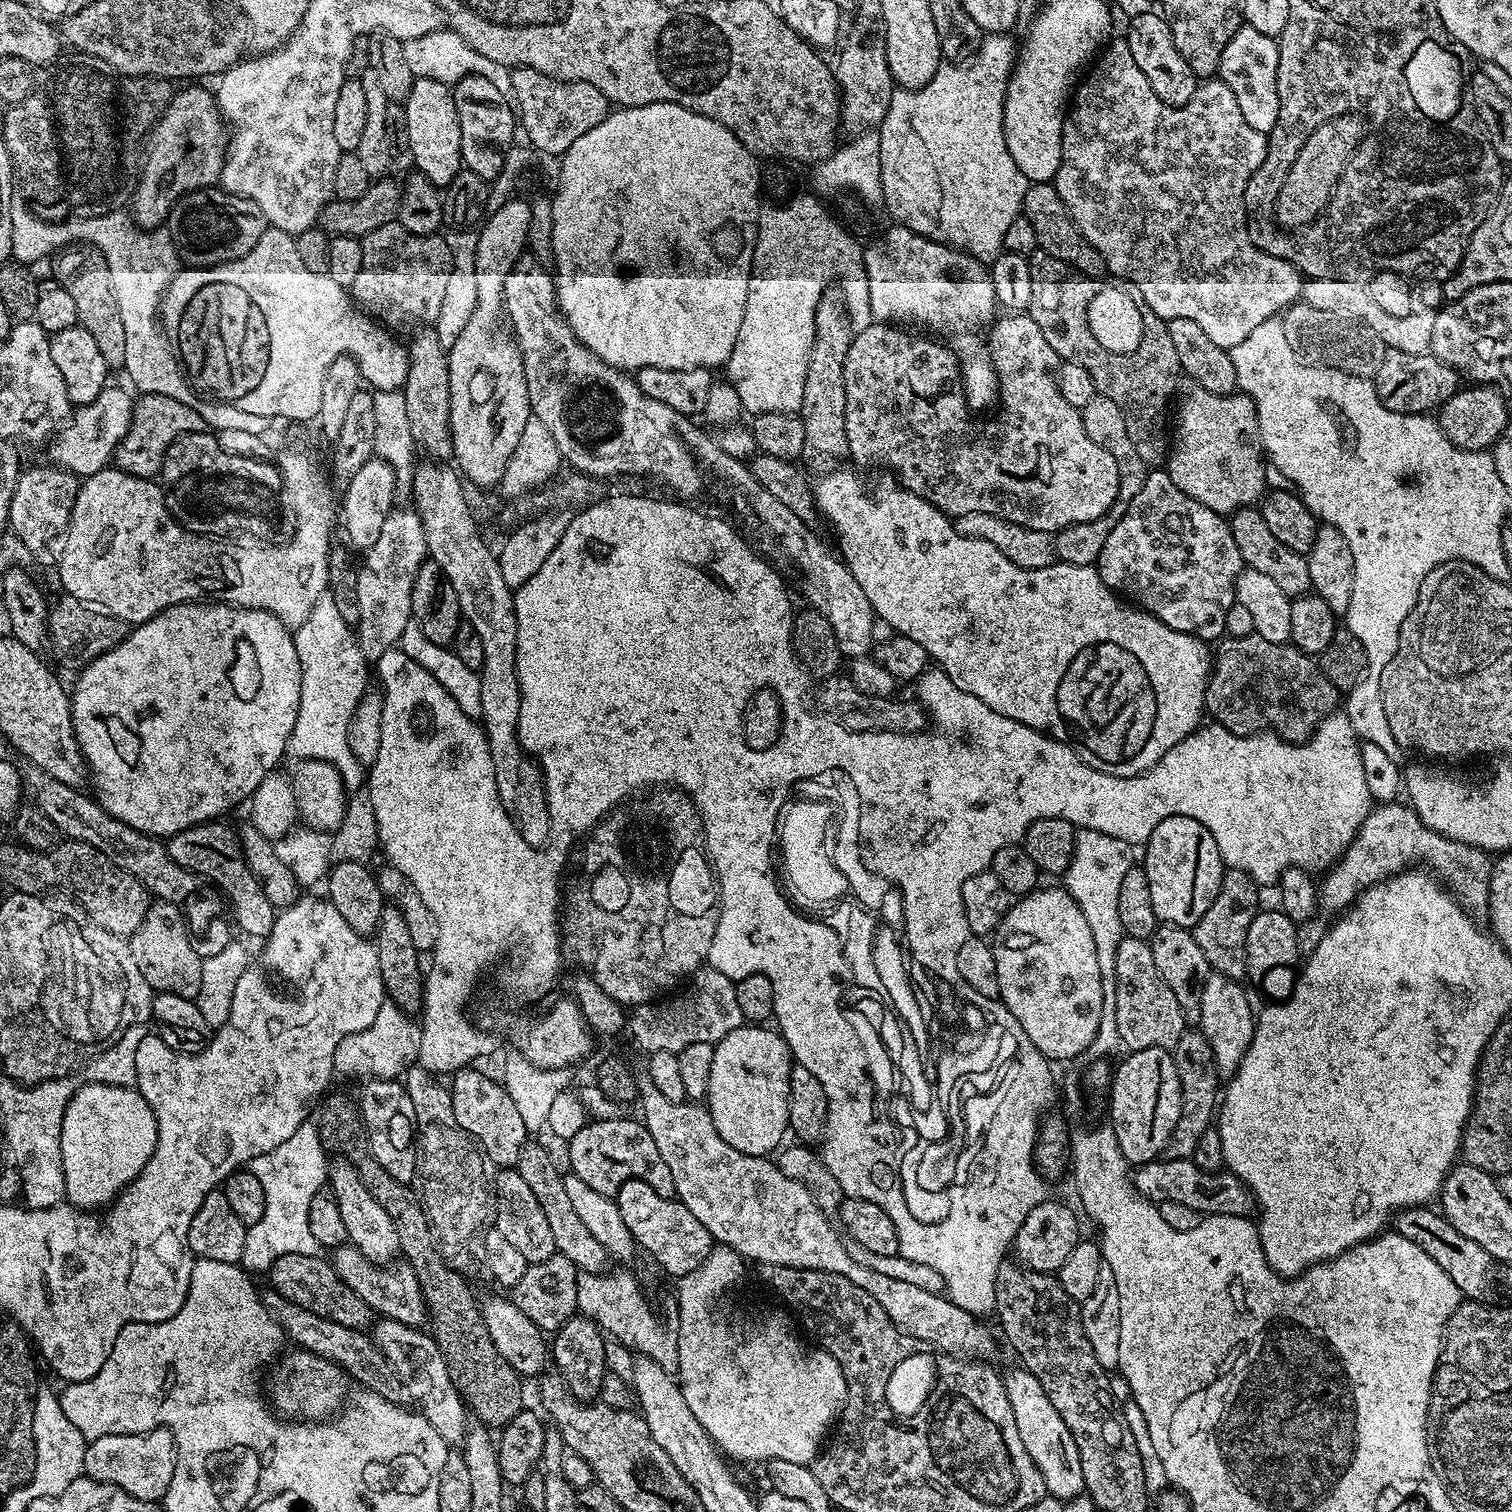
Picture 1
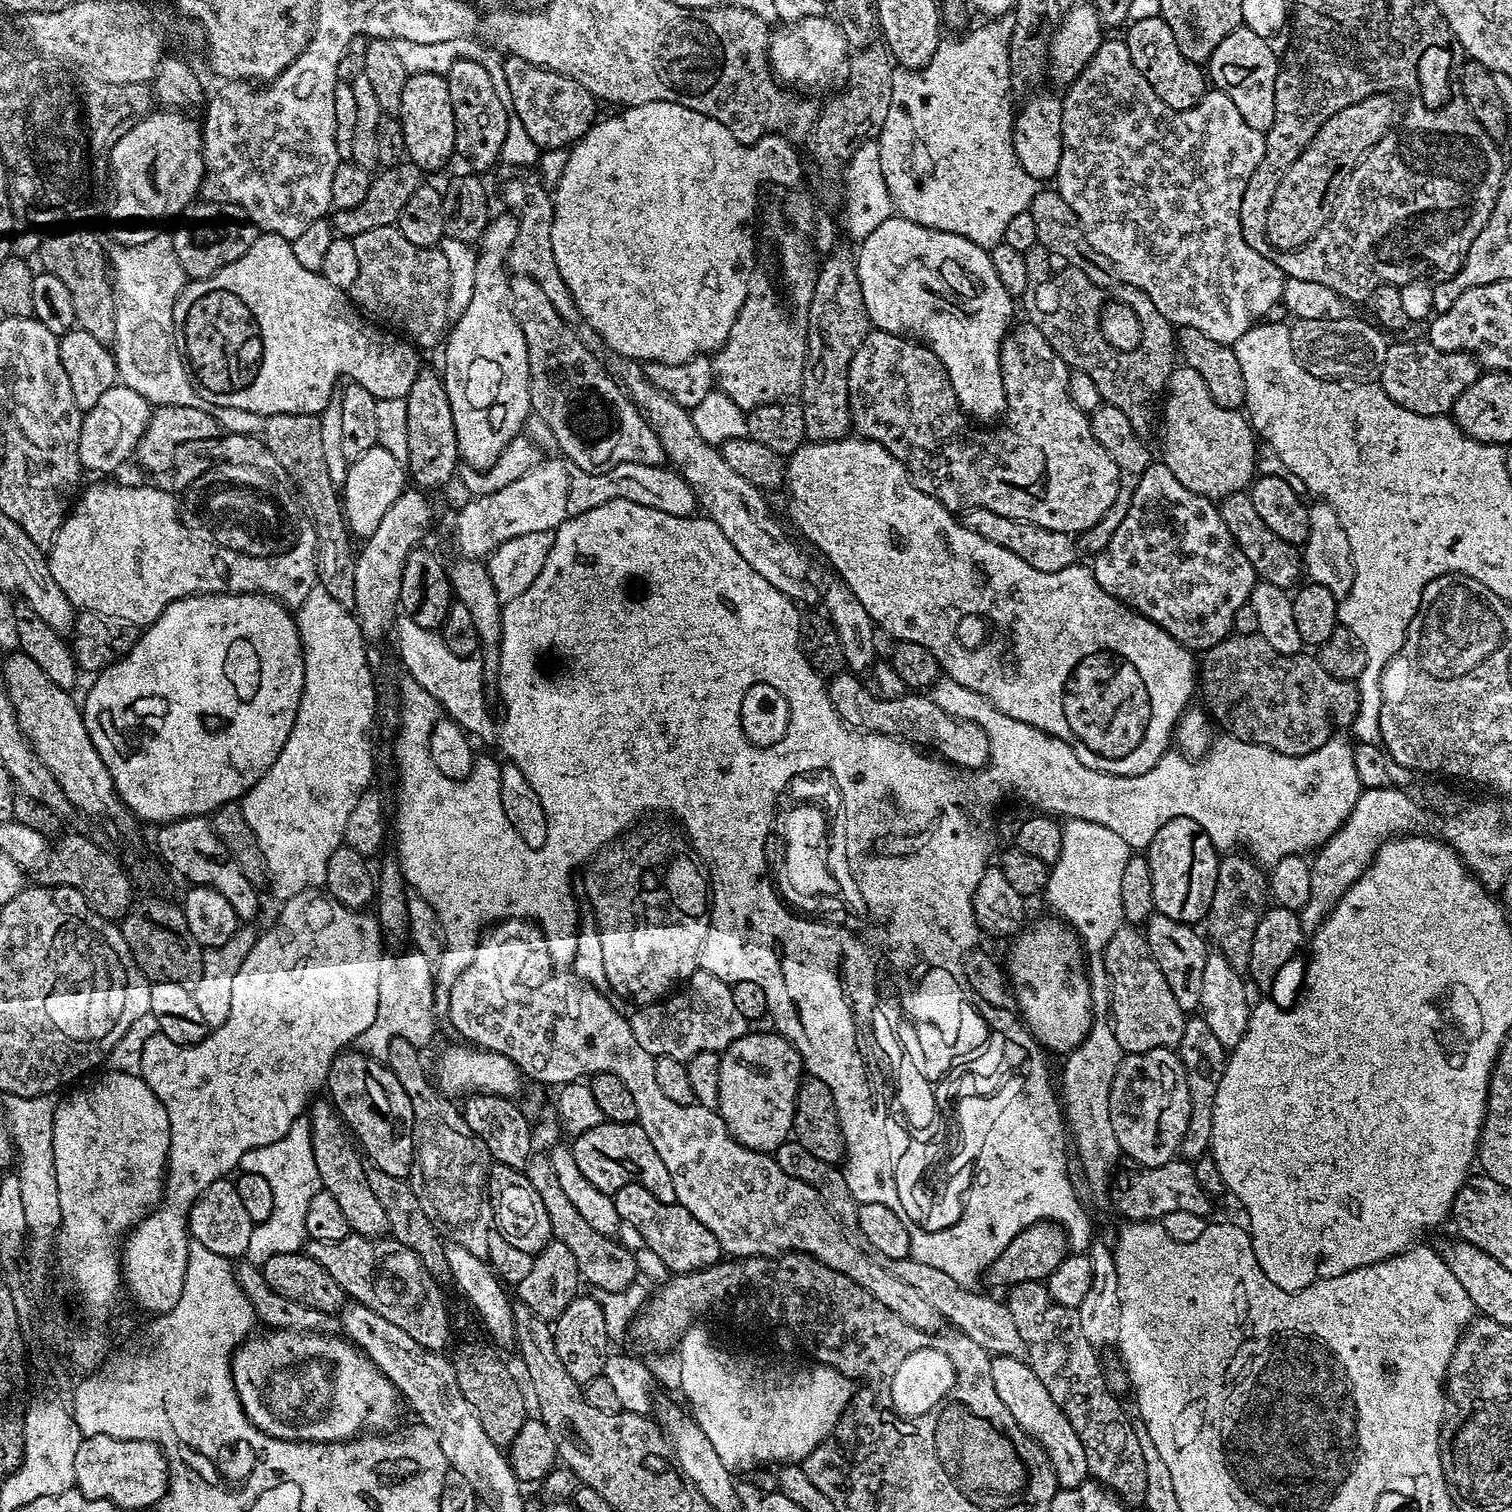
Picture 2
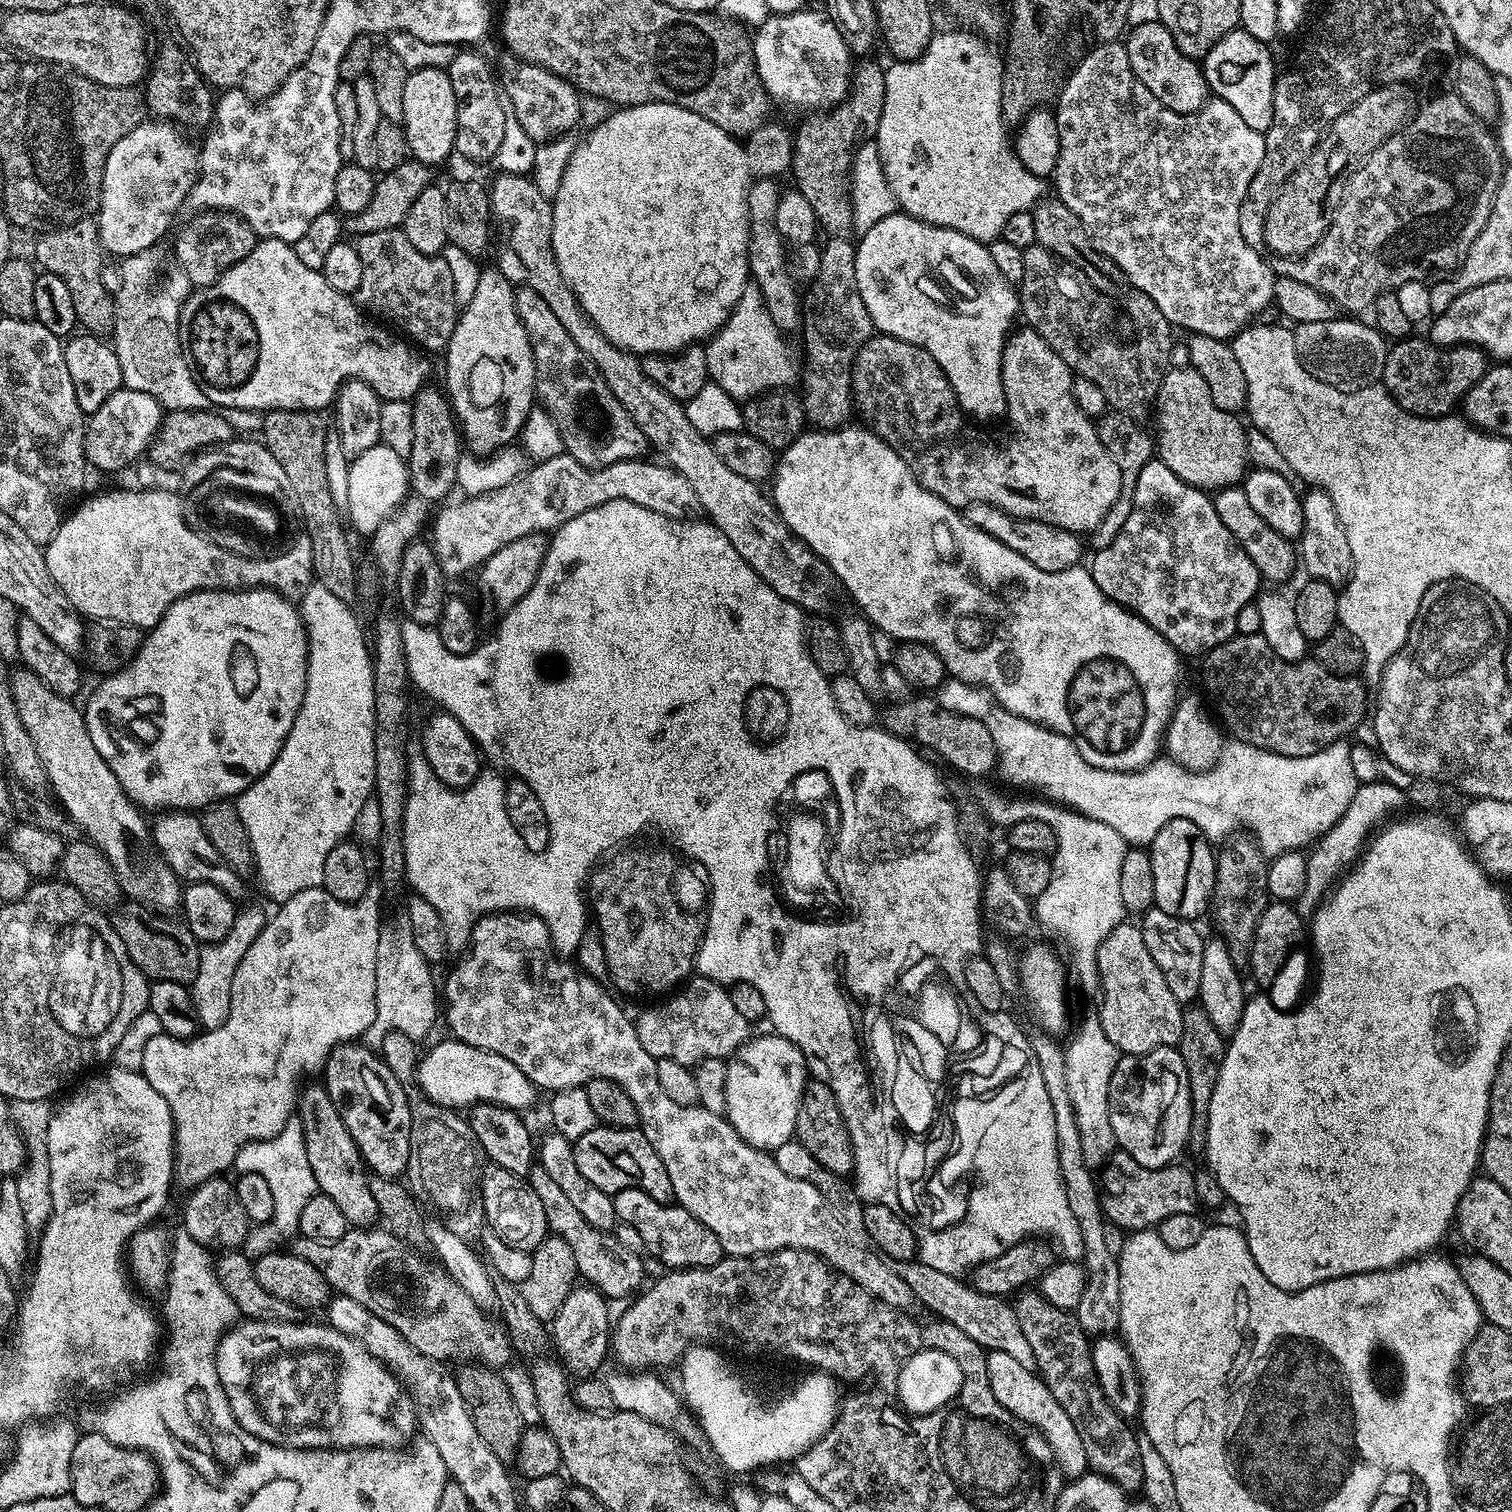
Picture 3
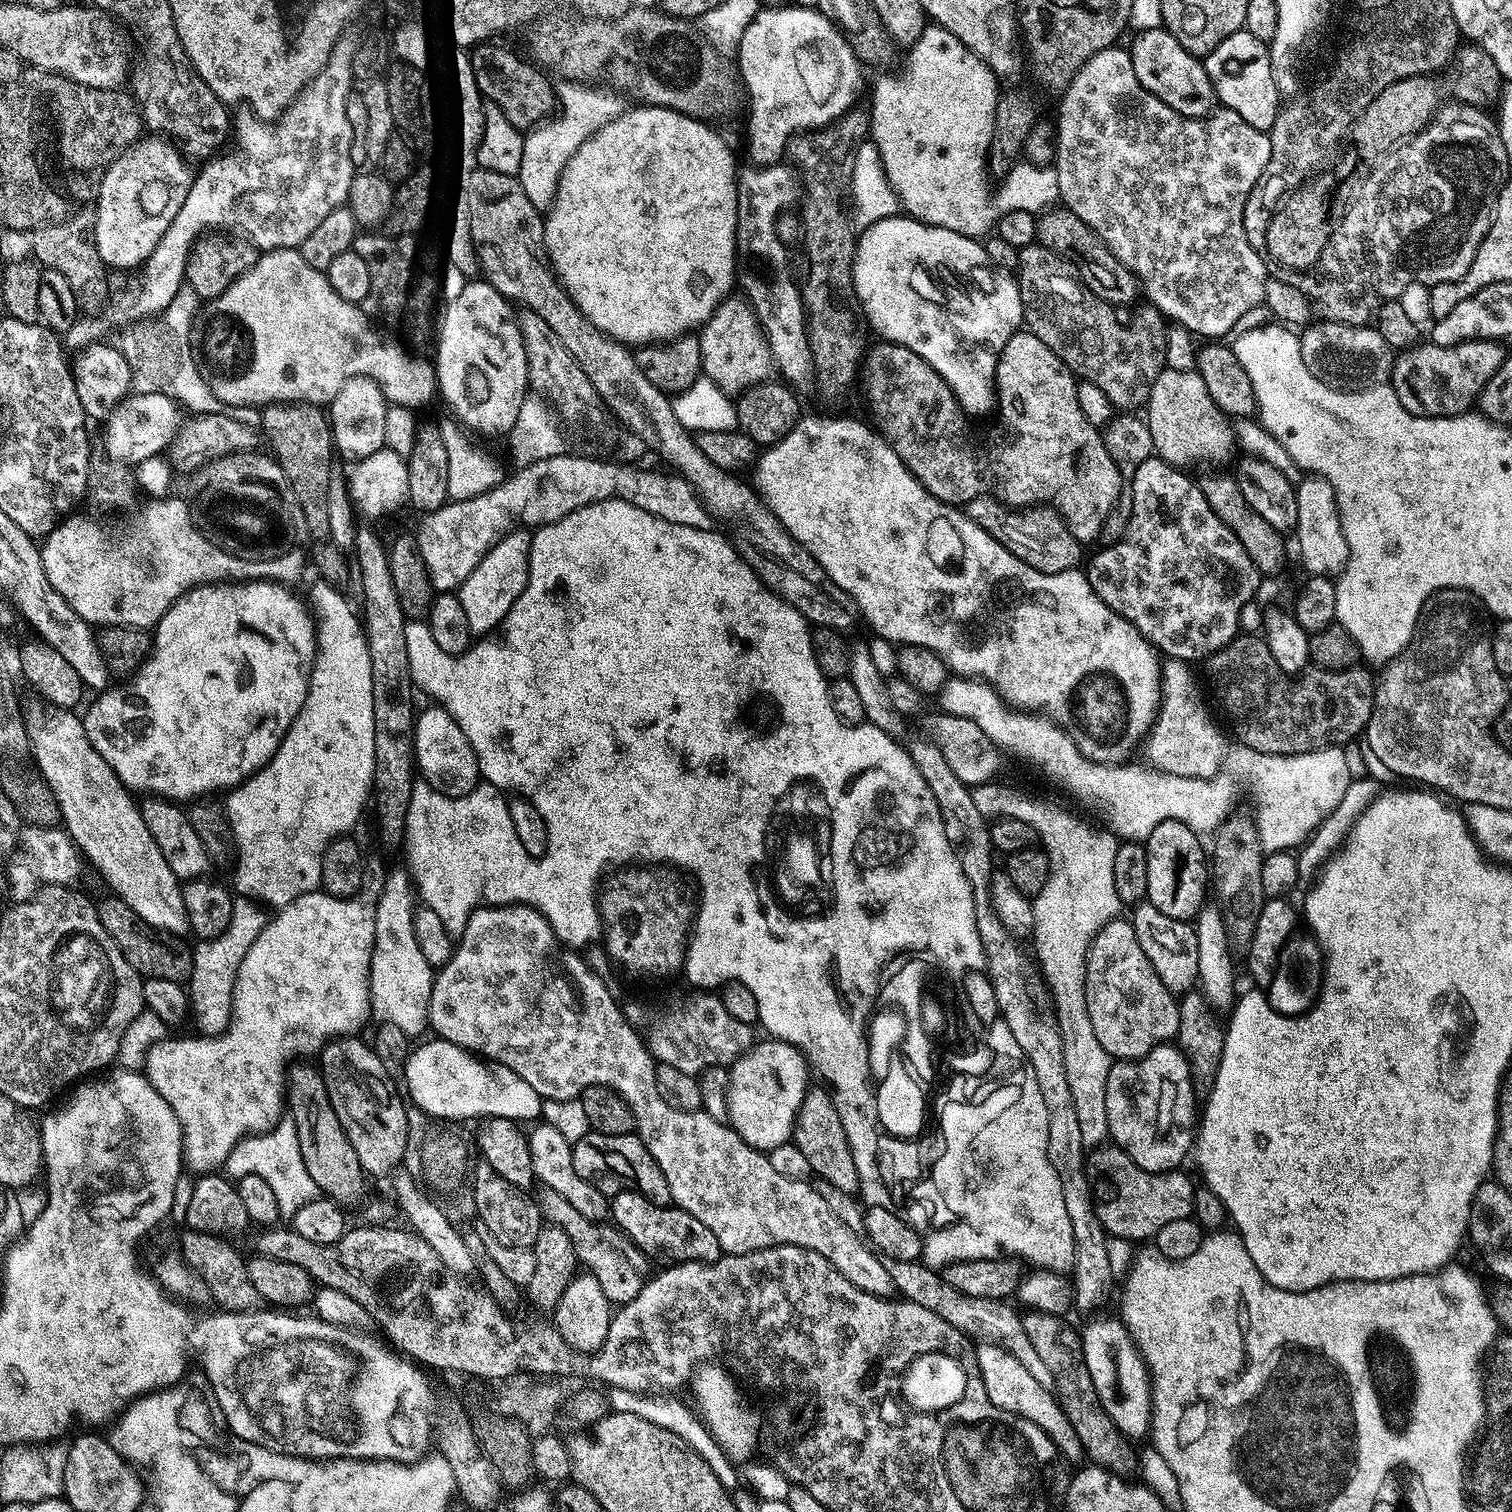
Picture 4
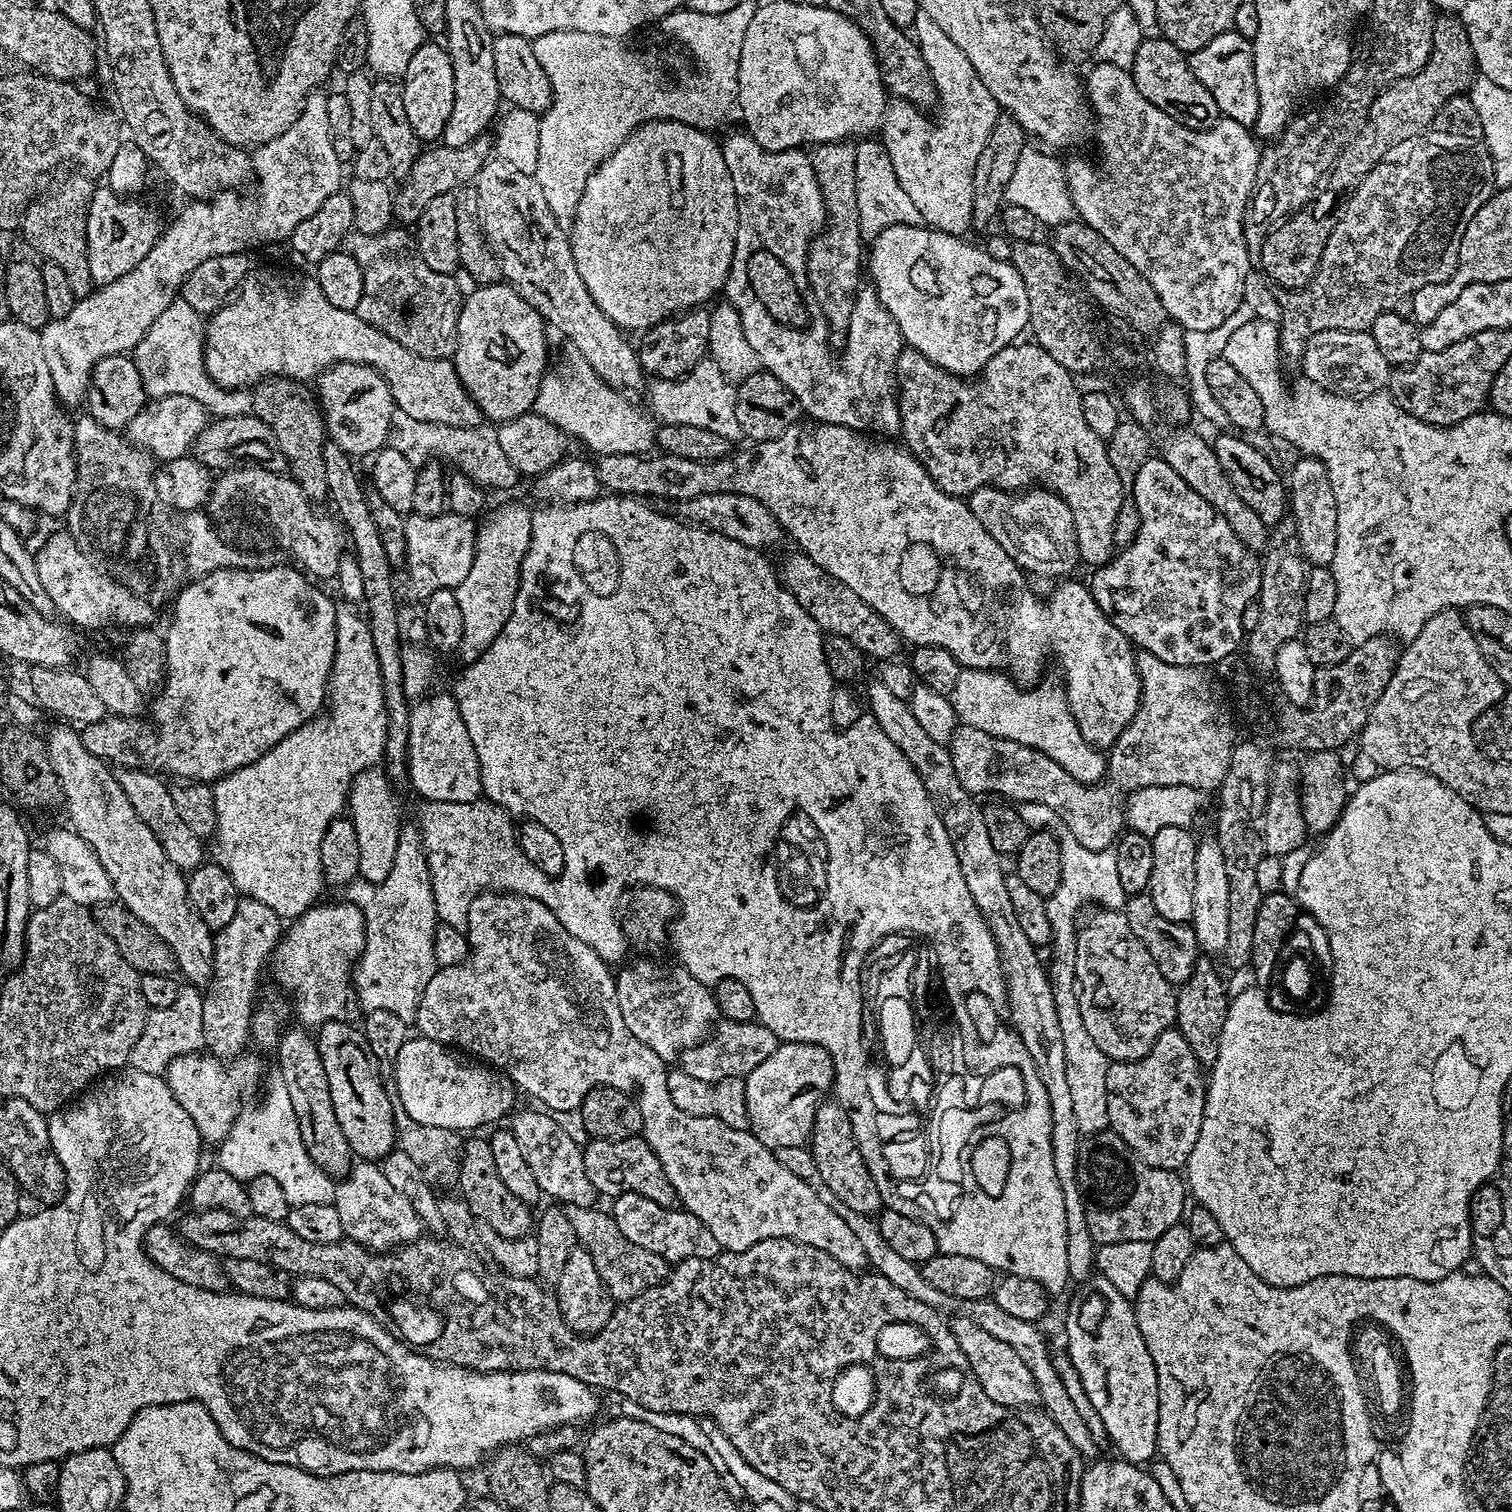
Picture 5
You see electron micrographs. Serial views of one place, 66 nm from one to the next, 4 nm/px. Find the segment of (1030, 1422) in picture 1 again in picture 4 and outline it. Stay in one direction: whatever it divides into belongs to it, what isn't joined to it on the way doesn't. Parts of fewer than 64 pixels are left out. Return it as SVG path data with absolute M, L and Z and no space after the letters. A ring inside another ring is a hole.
M980 1342L975 1345L975 1350L978 1375L986 1386L986 1394L990 1402L994 1402L994 1406L1010 1414L1034 1422L1034 1426L1038 1426L1056 1443L1059 1453L1066 1459L1083 1461L1085 1454L1082 1442L1074 1432L1074 1426L1070 1424L1069 1418L1060 1408L1053 1390L1039 1384L1030 1374L1030 1370L1026 1370L1026 1366L1022 1366L1022 1362L1014 1358L1014 1354L1002 1350L997 1344Z

